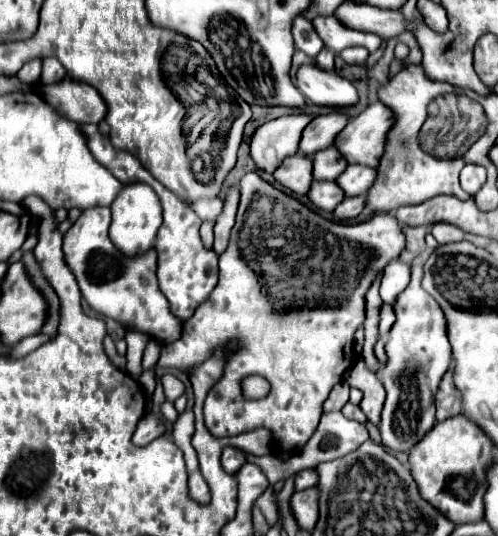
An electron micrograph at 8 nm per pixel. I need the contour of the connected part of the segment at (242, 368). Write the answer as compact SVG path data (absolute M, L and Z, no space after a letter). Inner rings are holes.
M257 171L247 173L241 179L241 203L229 247L219 255L219 283L209 299L203 301L185 323L181 339L161 347L157 367L189 371L203 363L215 347L223 347L229 339L237 339L241 351L229 355L225 375L205 399L205 425L209 433L213 433L213 437L233 437L265 427L273 433L275 445L289 453L301 451L321 419L323 401L355 361L353 335L365 321L365 293L369 283L373 283L391 259L399 257L403 247L405 235L397 219L389 213L375 215L365 223L337 223L275 189ZM247 375L265 377L271 383L271 393L259 401L245 399L241 379Z

